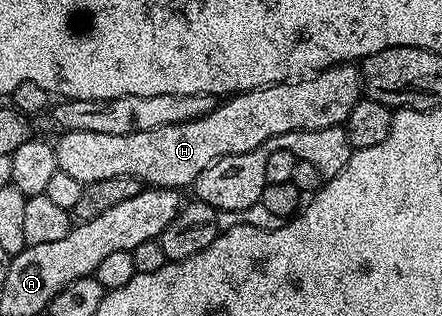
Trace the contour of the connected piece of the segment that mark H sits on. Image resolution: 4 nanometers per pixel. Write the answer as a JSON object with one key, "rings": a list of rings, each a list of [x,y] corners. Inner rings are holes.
{"rings":[[[348,62],[345,64],[335,64],[332,68],[326,68],[323,72],[314,73],[313,78],[300,78],[285,84],[271,84],[267,88],[255,88],[252,92],[241,92],[232,94],[222,102],[216,103],[212,112],[205,114],[201,118],[193,118],[189,122],[181,122],[173,126],[157,126],[157,130],[149,130],[141,134],[93,134],[89,130],[73,130],[72,132],[64,132],[58,139],[54,141],[55,153],[57,154],[57,166],[59,171],[77,178],[77,182],[83,185],[92,184],[93,182],[101,182],[105,178],[121,178],[122,176],[131,176],[134,180],[142,182],[147,186],[157,188],[173,188],[183,190],[183,187],[194,185],[196,178],[201,174],[201,170],[205,170],[209,166],[213,166],[213,162],[217,162],[226,156],[233,154],[245,154],[249,150],[257,150],[257,146],[262,144],[270,145],[273,138],[277,138],[281,134],[289,134],[290,132],[316,132],[322,128],[338,128],[346,125],[349,118],[349,110],[353,110],[353,106],[357,106],[357,102],[364,95],[363,91],[363,74],[362,71],[354,63]]]}

